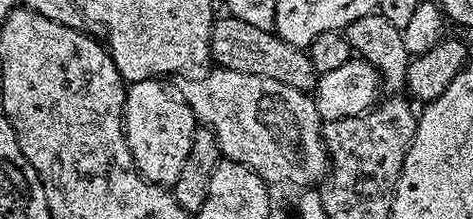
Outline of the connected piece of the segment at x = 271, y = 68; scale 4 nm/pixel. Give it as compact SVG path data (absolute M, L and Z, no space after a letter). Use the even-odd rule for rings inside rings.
M229 16L215 17L210 37L210 57L215 67L244 72L248 76L264 76L268 80L280 80L288 88L313 91L318 82L316 68L312 68L309 53L301 46L292 46L278 37L273 30L255 28L245 20Z

